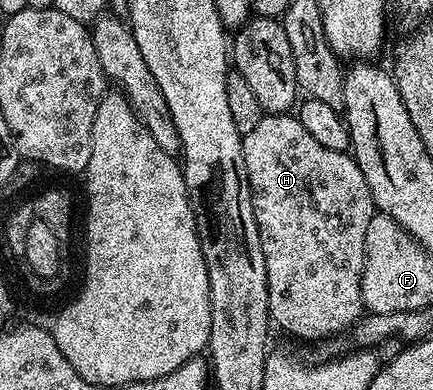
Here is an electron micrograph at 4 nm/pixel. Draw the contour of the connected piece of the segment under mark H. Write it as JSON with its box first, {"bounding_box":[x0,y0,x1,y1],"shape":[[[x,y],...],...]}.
{"bounding_box":[243,114,377,339],"shape":[[[264,114],[261,121],[248,135],[243,136],[243,156],[245,157],[245,173],[251,190],[253,201],[253,217],[257,221],[257,233],[261,237],[261,253],[265,253],[265,277],[269,293],[269,313],[272,324],[276,328],[288,331],[295,339],[327,339],[338,331],[354,328],[363,318],[365,308],[361,297],[361,273],[365,257],[365,233],[369,230],[369,221],[377,213],[375,202],[369,193],[369,185],[365,181],[365,173],[357,165],[357,161],[347,151],[325,149],[305,130],[305,125],[294,114],[269,115]]]}

